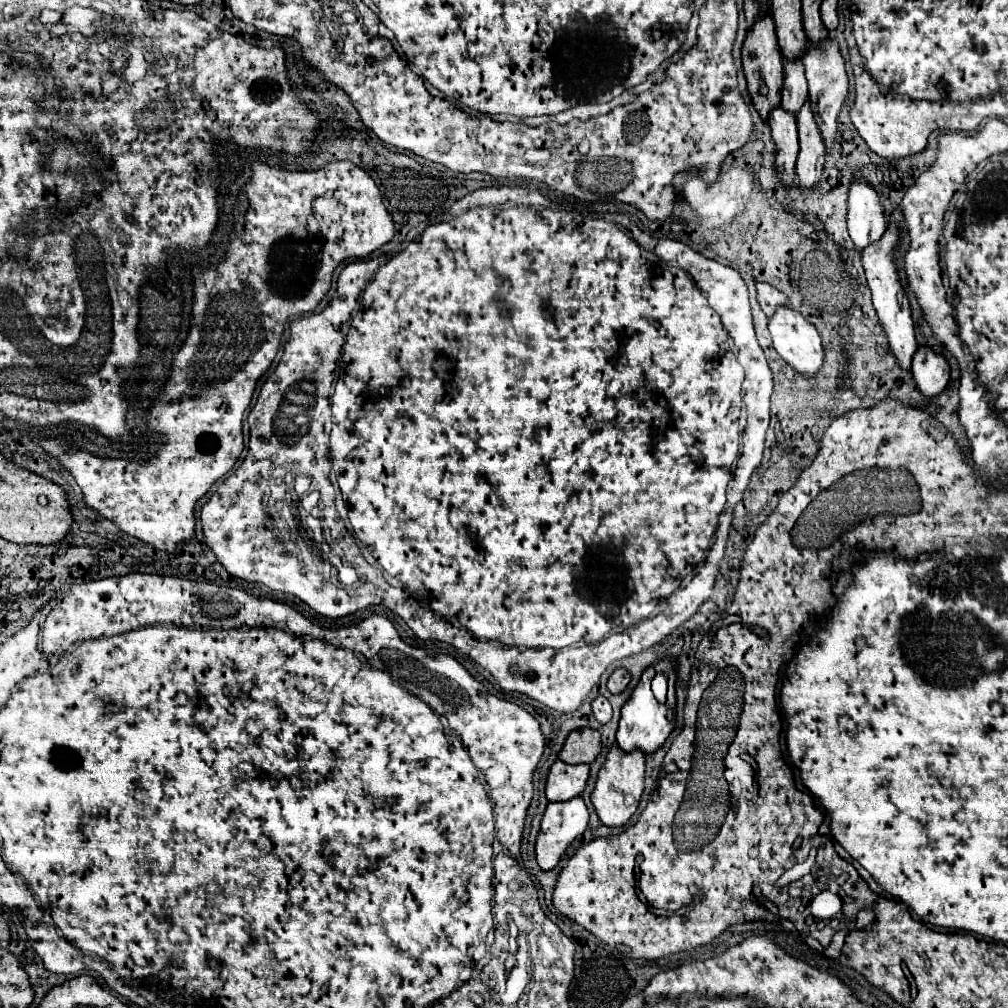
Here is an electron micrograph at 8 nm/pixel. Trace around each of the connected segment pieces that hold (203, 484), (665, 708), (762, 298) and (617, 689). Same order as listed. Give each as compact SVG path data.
M350 161L328 163L318 171L290 173L264 163L254 163L254 177L244 191L250 203L240 241L230 241L226 261L218 269L196 275L196 295L192 307L192 325L186 343L174 359L172 375L164 393L156 399L156 411L148 413L148 423L164 435L164 445L148 463L132 463L126 459L100 459L78 447L68 447L60 439L40 441L40 445L66 467L82 487L84 501L106 519L112 519L124 533L138 537L156 549L174 553L176 543L194 537L194 505L212 487L216 479L226 475L240 457L242 417L252 401L256 381L274 361L288 317L304 315L316 309L330 289L330 279L338 263L356 255L368 257L394 235L394 223L386 211L374 179Z
M660 661L652 667L648 667L644 673L642 673L642 679L640 683L636 685L632 697L628 699L628 703L622 707L622 717L620 717L620 727L618 727L618 733L616 733L616 743L618 747L624 751L624 753L630 753L630 751L642 751L642 753L656 753L664 741L668 739L668 735L672 733L674 729L674 709L668 703L660 705L652 691L650 691L650 681L658 675L658 673L668 673L668 677L676 677L676 671L670 667L670 661Z
M756 283L756 289L758 289L758 303L768 317L774 315L774 309L778 309L778 305L790 305L790 299L768 283Z
M616 669L610 677L608 677L608 691L612 693L612 695L618 695L618 693L622 693L626 687L628 687L628 683L630 683L630 673L626 671L626 669Z

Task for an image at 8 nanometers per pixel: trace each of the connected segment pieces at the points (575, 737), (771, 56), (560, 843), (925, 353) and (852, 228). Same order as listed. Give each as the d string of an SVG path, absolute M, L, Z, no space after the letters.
M584 727L584 729L576 729L568 735L562 751L560 751L560 759L564 763L594 763L594 759L600 755L602 751L602 743L600 743L600 733L596 729Z
M770 13L766 17L762 17L760 21L756 21L752 25L752 29L746 35L746 41L742 45L742 67L744 67L744 75L748 81L748 91L752 97L752 103L756 107L756 111L760 113L760 117L764 121L768 121L770 109L776 109L780 105L780 95L782 95L782 55L778 49L778 41L776 41L776 33L774 33L774 19L770 17Z
M582 797L562 803L548 803L536 839L536 859L542 871L554 869L572 841L586 831L588 815L590 811Z
M920 347L912 359L912 377L926 399L938 397L948 385L948 363L944 357Z
M854 179L848 197L848 233L858 251L880 241L886 231L884 209L876 191L862 179Z

